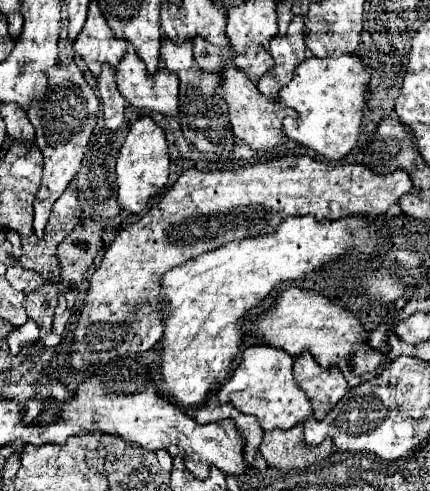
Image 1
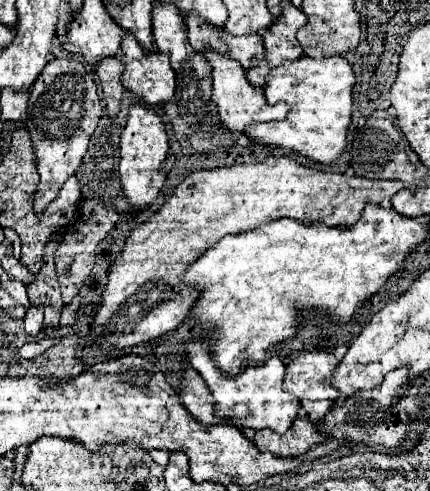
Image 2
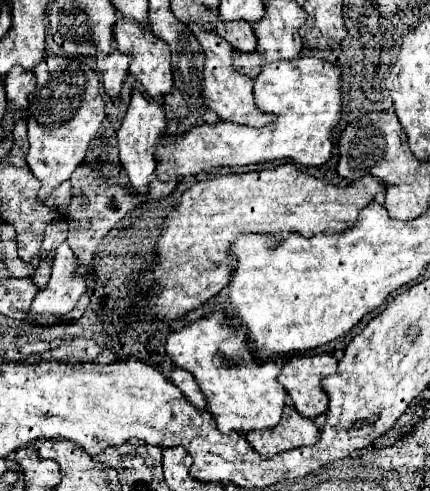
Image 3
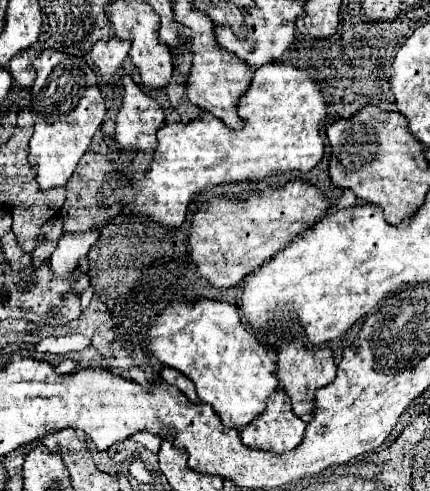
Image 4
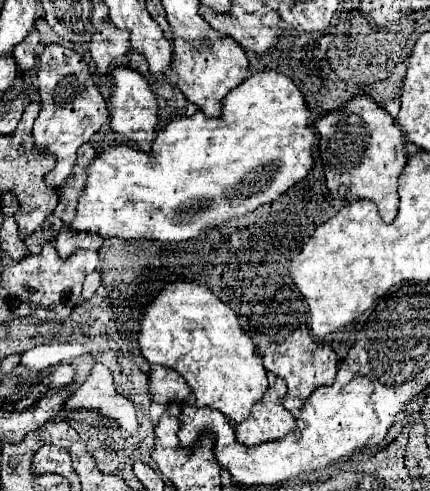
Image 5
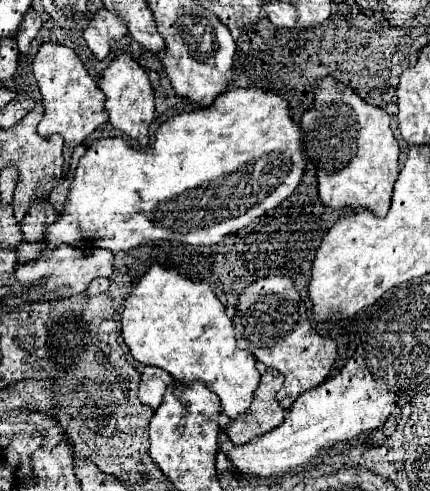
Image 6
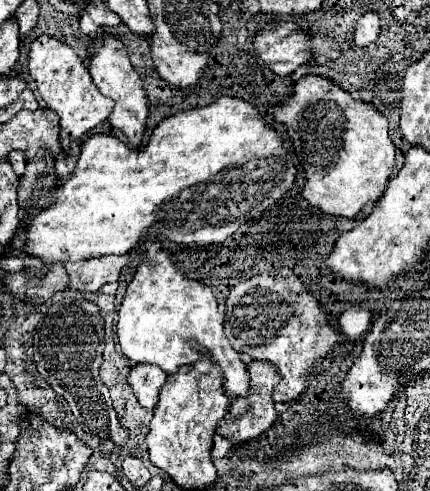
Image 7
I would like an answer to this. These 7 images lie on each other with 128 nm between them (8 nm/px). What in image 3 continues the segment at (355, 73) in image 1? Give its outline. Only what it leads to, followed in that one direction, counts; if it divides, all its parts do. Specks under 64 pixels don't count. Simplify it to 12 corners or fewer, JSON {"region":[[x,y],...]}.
{"region":[[266,64],[254,100],[276,122],[202,124],[156,146],[158,178],[292,158],[322,166],[342,70]]}

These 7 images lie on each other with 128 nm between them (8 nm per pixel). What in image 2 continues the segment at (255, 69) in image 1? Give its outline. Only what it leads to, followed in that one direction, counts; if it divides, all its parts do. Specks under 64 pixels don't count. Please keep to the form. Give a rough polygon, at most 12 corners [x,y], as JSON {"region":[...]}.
{"region":[[258,34],[226,36],[228,56],[244,70],[264,60]]}

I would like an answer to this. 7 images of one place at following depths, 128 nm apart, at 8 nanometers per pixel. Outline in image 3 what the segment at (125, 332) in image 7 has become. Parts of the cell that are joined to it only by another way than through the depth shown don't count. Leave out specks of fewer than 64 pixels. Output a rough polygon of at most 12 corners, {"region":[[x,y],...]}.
{"region":[[212,312],[166,338],[224,434],[280,424],[280,366]]}

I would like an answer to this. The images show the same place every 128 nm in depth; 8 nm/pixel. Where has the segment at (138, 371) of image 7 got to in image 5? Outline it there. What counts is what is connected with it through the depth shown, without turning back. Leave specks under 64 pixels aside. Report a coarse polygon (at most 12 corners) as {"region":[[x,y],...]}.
{"region":[[152,366],[152,400],[188,402],[192,390],[178,372]]}

